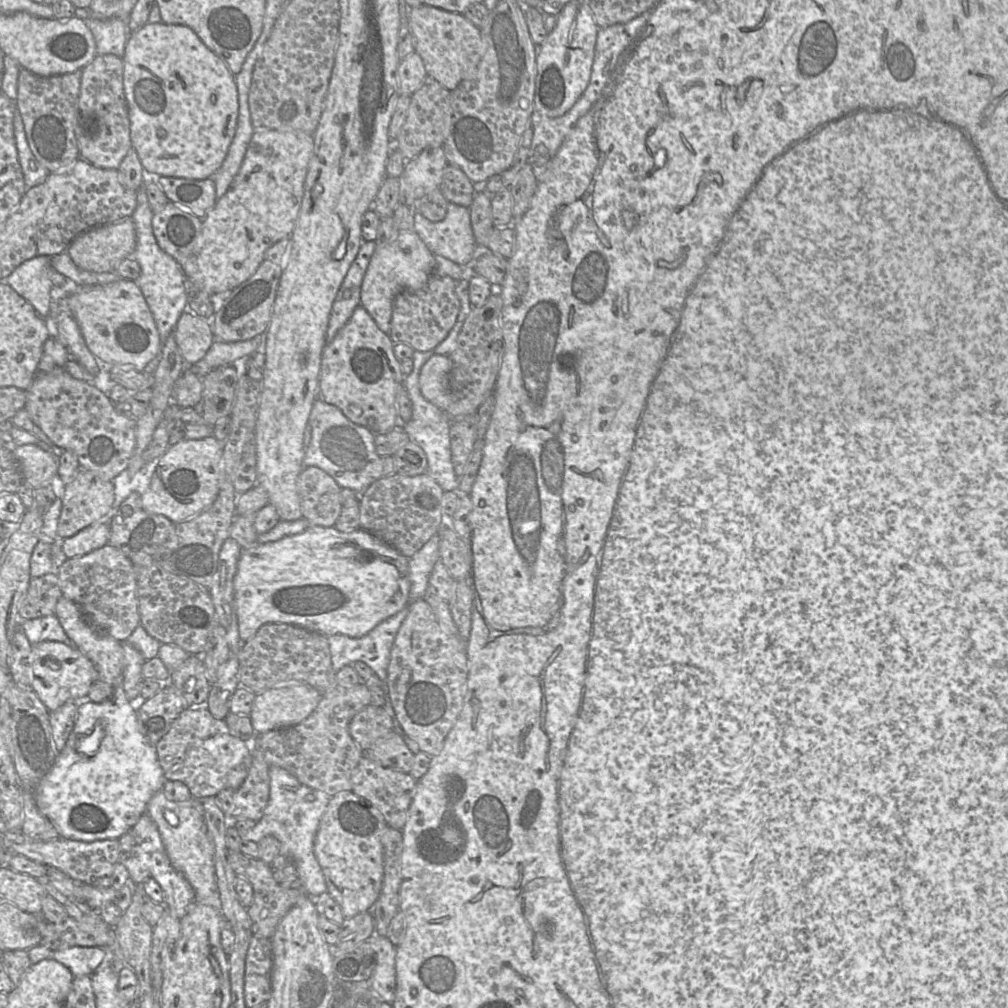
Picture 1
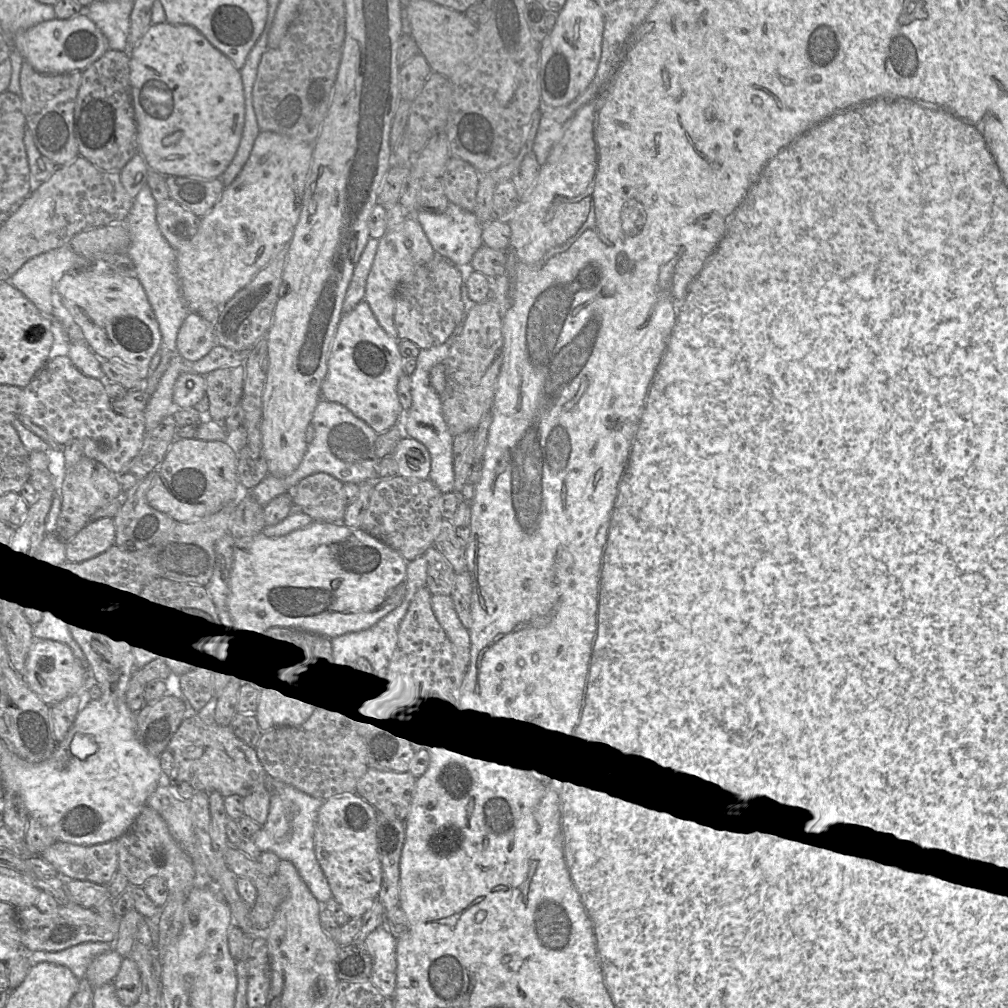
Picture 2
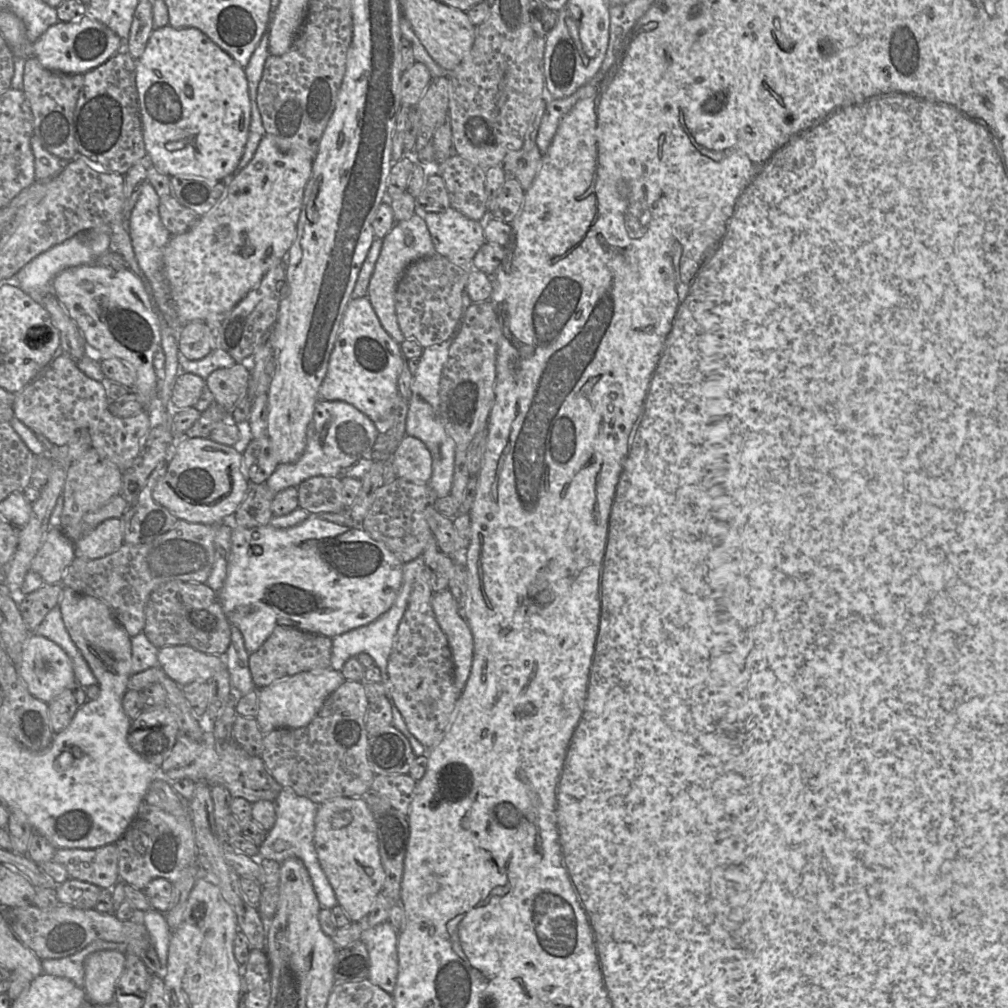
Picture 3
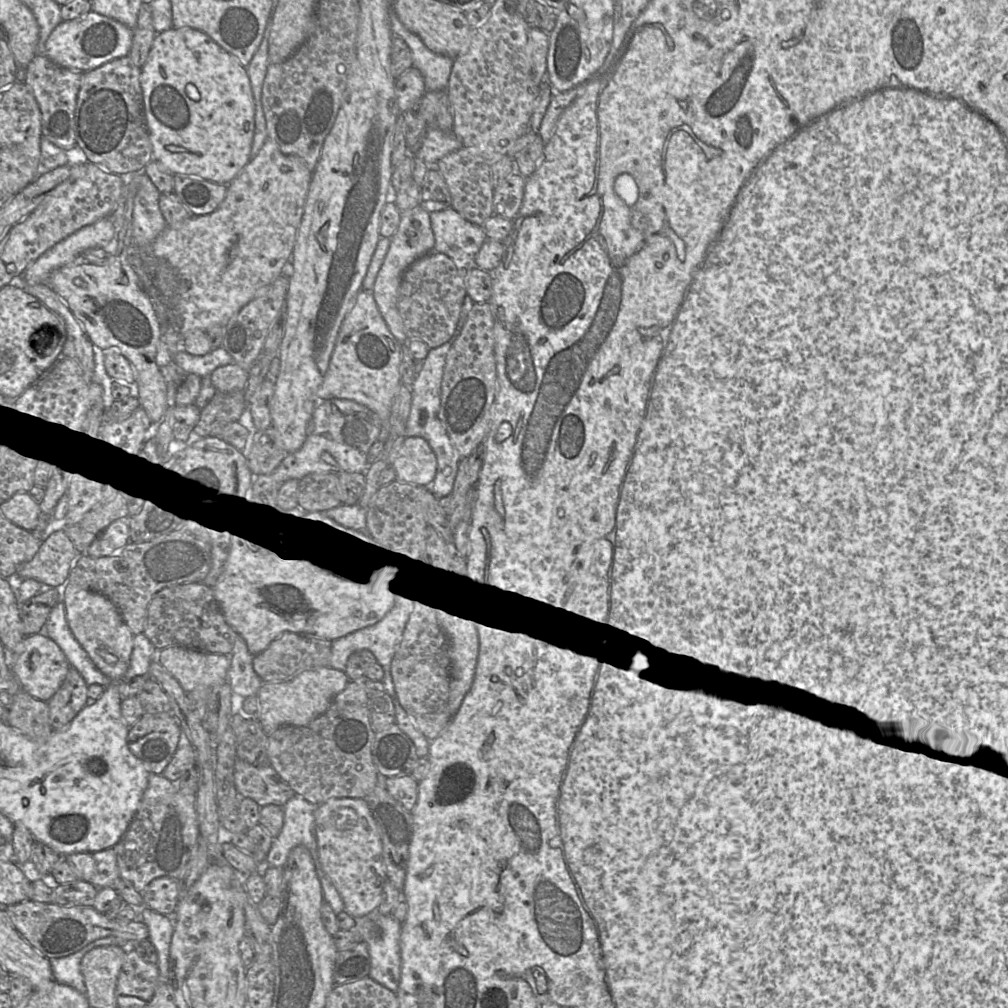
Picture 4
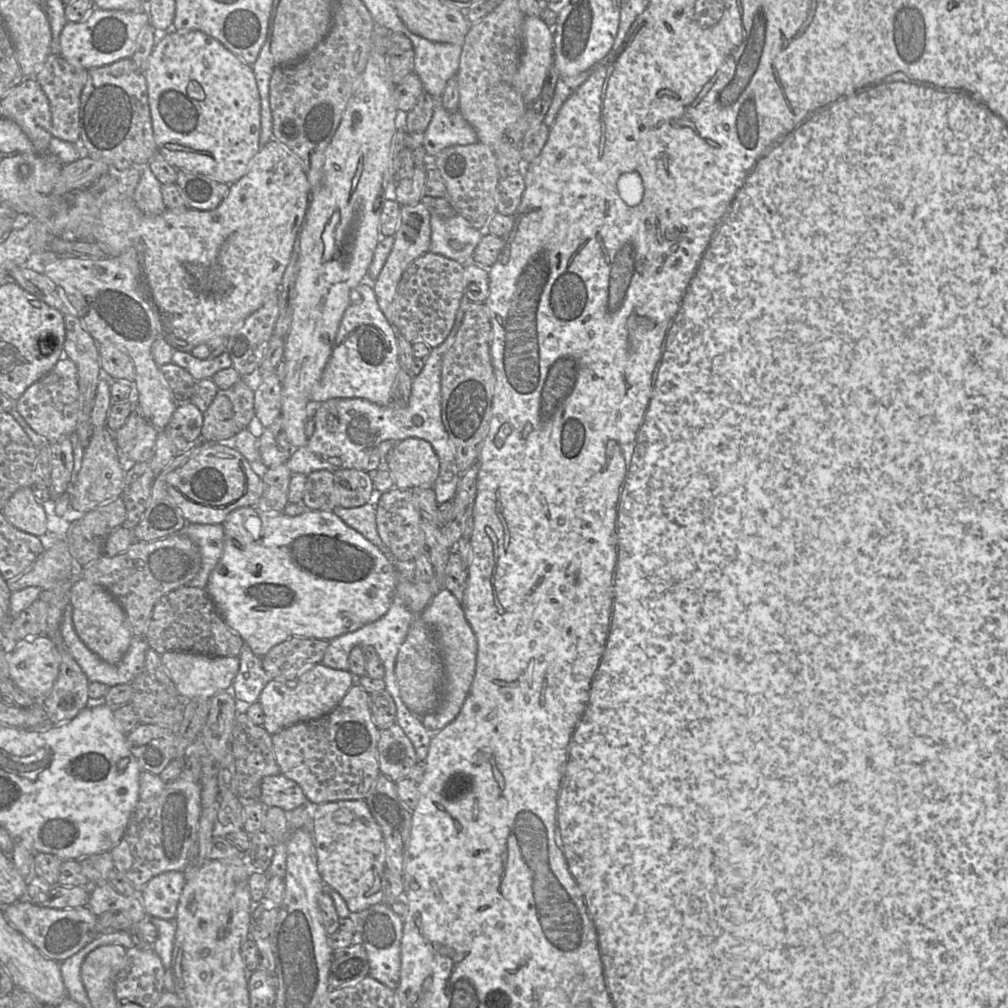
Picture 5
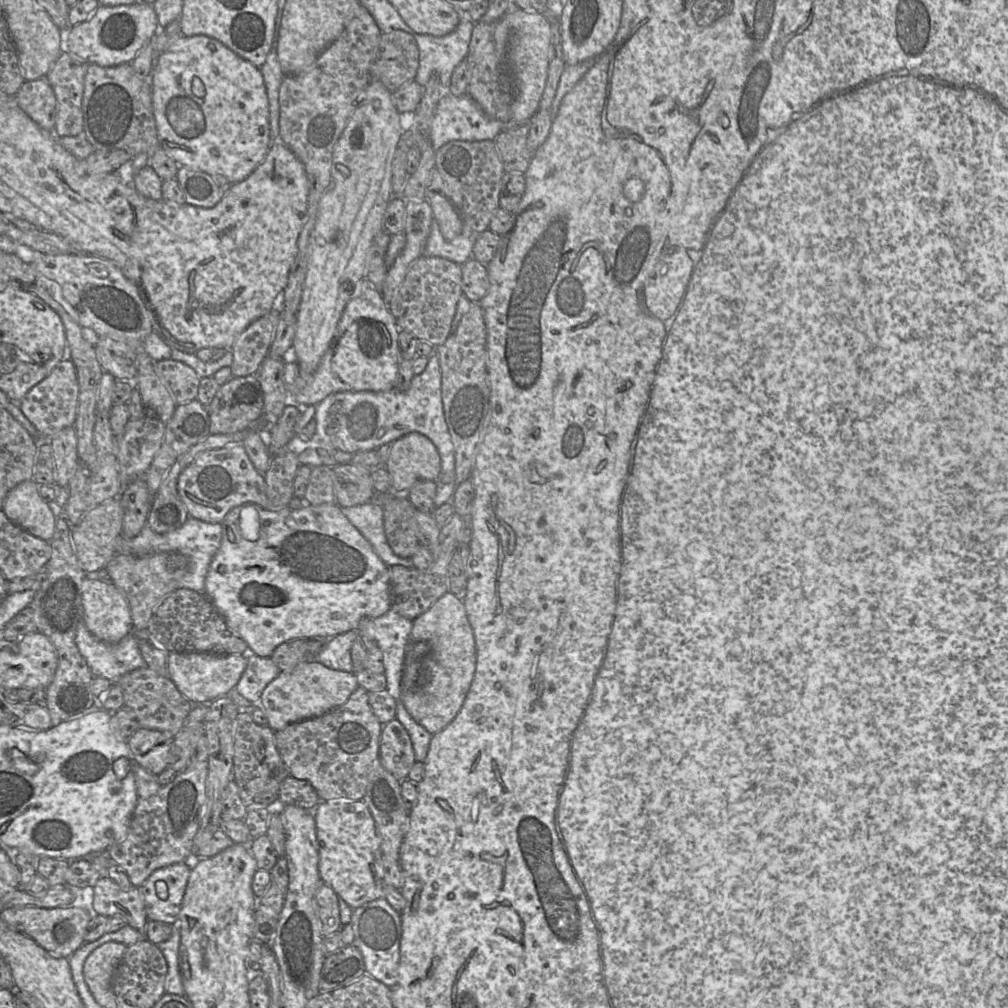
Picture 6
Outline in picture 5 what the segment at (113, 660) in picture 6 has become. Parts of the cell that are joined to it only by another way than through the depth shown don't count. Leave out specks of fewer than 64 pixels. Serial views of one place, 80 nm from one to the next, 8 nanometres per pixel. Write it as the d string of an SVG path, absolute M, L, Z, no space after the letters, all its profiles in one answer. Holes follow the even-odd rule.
M69 602L65 607L63 618L60 625L60 633L69 652L79 664L90 682L101 682L109 687L122 683L131 683L139 674L146 671L145 656L150 648L144 636L132 636L130 646L123 656L122 660L117 664L109 664L102 660L97 654L91 651L80 639L75 631L72 619L72 606Z

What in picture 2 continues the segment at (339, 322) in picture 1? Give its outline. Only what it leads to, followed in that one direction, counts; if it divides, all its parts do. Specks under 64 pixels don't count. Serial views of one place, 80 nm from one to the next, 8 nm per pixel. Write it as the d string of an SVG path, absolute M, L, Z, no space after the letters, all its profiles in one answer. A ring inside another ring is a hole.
M370 238L355 265L343 302L343 314L349 313L358 303L364 300L366 282L377 252L378 243L379 240Z

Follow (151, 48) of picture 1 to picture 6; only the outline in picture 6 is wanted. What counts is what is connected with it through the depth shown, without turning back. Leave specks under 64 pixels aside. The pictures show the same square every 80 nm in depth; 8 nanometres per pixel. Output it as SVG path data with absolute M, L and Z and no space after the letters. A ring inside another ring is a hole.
M205 35L181 36L156 61L151 77L153 113L161 147L179 166L222 176L230 184L246 179L264 160L270 139L269 102L259 68Z

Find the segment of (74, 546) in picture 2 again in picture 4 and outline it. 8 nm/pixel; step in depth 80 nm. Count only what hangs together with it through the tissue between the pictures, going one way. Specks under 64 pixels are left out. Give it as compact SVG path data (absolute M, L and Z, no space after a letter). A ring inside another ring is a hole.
M118 519L105 528L91 543L87 555L110 556L130 542L129 519Z

